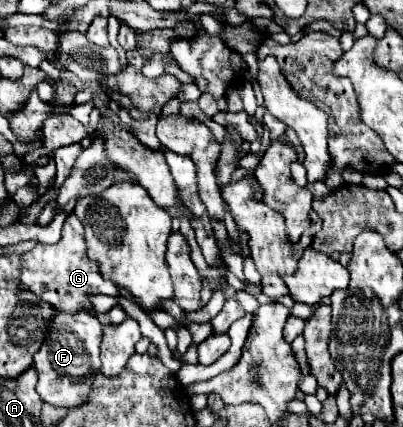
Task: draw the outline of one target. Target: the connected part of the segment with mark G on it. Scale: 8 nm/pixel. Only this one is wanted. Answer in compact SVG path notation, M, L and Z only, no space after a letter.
M70 214L66 218L60 242L50 245L38 243L34 249L24 254L22 286L38 292L46 302L50 302L52 306L56 306L60 312L66 312L66 314L76 314L76 312L94 314L94 306L90 298L98 294L108 294L112 298L120 296L118 288L112 286L110 280L102 278L100 264L88 258L84 228L82 228L82 222L76 218L76 214Z

